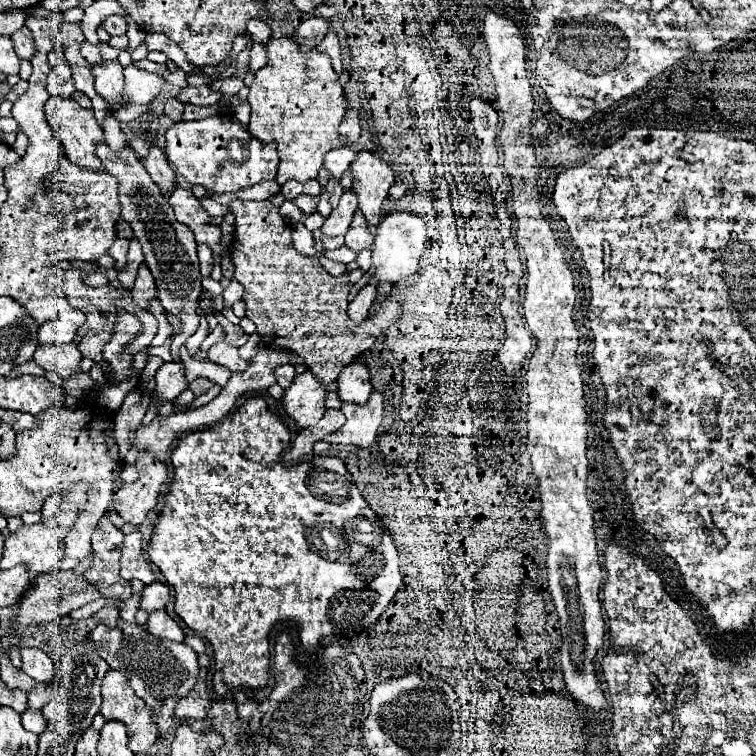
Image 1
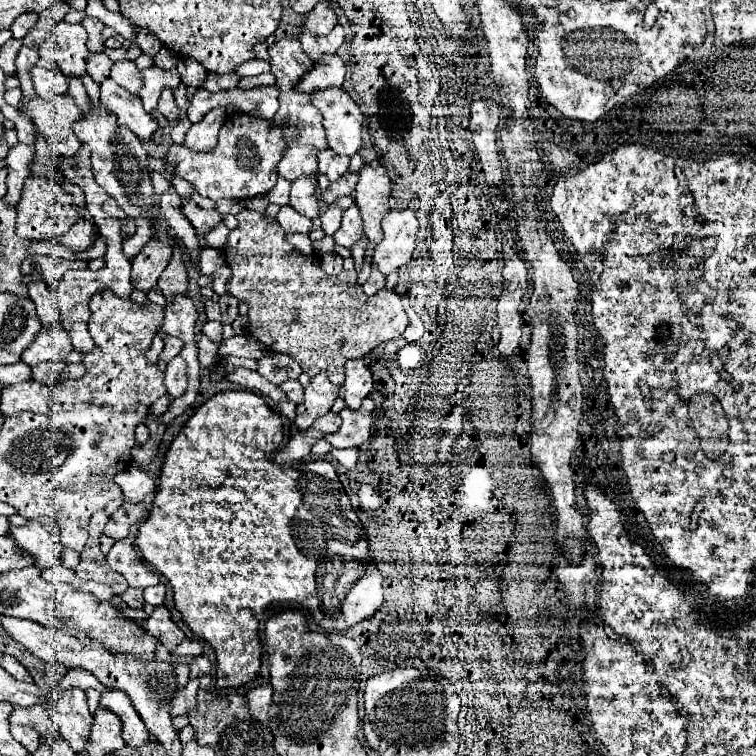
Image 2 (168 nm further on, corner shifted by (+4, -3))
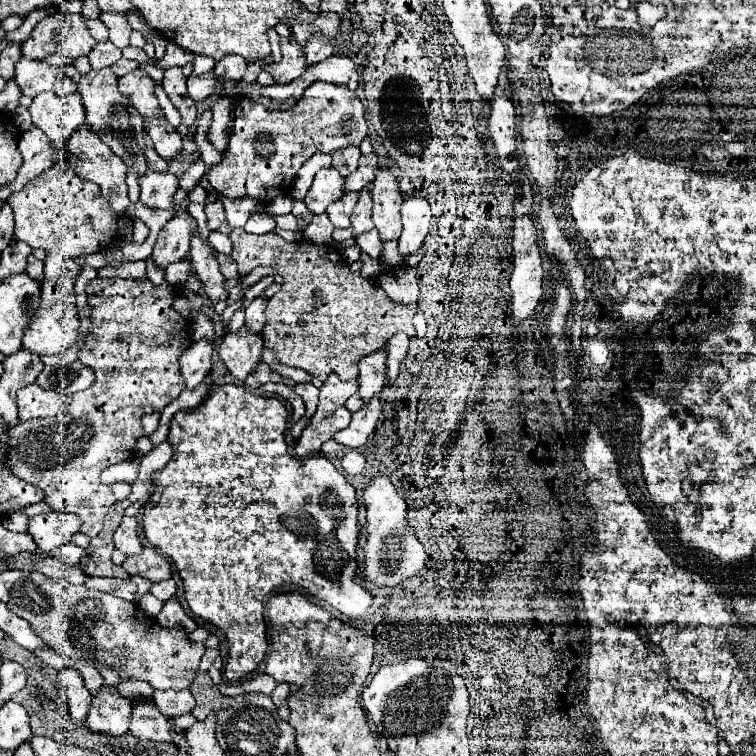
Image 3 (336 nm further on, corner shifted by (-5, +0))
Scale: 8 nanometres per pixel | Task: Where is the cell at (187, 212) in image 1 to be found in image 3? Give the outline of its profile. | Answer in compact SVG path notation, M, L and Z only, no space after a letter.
M220 200L206 204L206 216L208 216L208 228L210 230L218 230L222 222L226 222L226 214L224 214L224 206Z

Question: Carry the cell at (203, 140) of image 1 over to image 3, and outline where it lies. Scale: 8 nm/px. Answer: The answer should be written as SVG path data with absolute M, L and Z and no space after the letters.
M326 82L310 84L290 110L266 110L254 100L236 100L234 132L224 152L224 160L208 172L208 182L230 200L254 198L268 204L280 194L288 194L300 166L314 154L332 154L346 146L360 146L368 136L364 106L346 86Z

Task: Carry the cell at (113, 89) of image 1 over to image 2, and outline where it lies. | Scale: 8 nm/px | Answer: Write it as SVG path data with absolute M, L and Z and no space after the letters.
M111 77L101 81L101 105L107 111L113 111L117 115L117 123L129 127L139 139L149 139L157 129L157 121L143 109L141 99Z

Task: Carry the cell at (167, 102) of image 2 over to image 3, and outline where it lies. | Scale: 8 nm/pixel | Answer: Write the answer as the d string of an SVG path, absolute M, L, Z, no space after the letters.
M168 68L164 72L164 92L172 100L172 104L178 108L184 126L192 128L196 124L198 112L196 112L194 100L190 98L190 94L186 90L186 76L182 74L180 68Z

